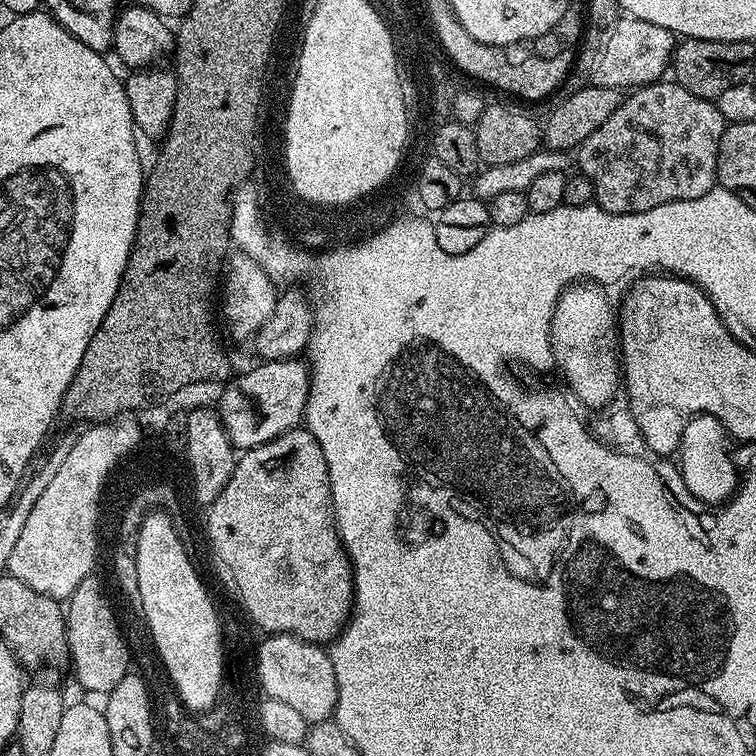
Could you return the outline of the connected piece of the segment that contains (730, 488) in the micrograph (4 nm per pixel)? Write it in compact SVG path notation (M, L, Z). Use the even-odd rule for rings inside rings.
M693 415L682 430L678 451L678 476L686 490L690 490L690 494L694 494L694 498L706 506L723 505L738 487L736 464L732 461L732 452L728 449L728 444L729 435L718 418L712 416Z

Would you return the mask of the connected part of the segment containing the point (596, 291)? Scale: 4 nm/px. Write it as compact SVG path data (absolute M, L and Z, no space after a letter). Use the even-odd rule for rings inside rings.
M577 282L565 288L555 306L551 318L551 350L557 369L562 378L568 382L567 387L573 397L583 407L598 408L609 407L620 388L620 364L618 357L611 353L610 348L616 342L616 314L605 294L607 292L601 285L594 282Z

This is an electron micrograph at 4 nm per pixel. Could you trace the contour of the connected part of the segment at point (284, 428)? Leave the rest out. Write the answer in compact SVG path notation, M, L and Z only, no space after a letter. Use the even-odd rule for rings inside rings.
M300 358L268 360L225 383L218 411L232 447L237 450L257 448L297 427L304 419L309 383L309 365Z

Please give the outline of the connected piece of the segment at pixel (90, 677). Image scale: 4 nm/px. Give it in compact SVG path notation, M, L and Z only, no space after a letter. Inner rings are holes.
M93 574L82 578L74 594L68 596L64 625L68 627L68 655L77 682L88 692L107 694L118 686L118 682L122 682L124 676L129 675L130 651L123 632L117 632L108 605L100 594L106 584L98 576Z

